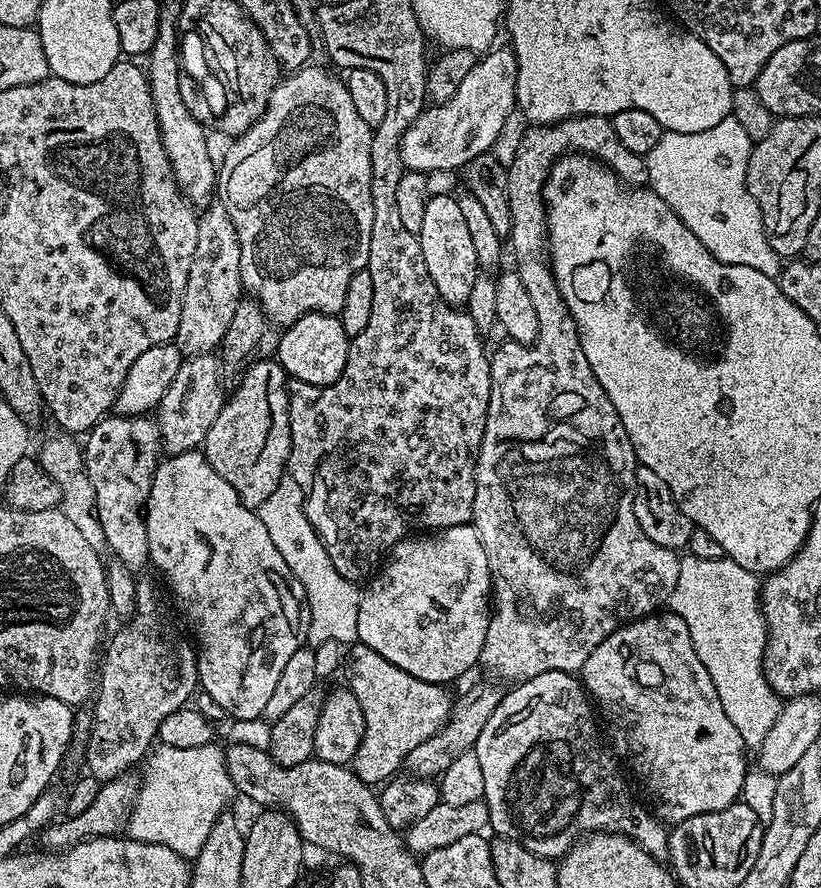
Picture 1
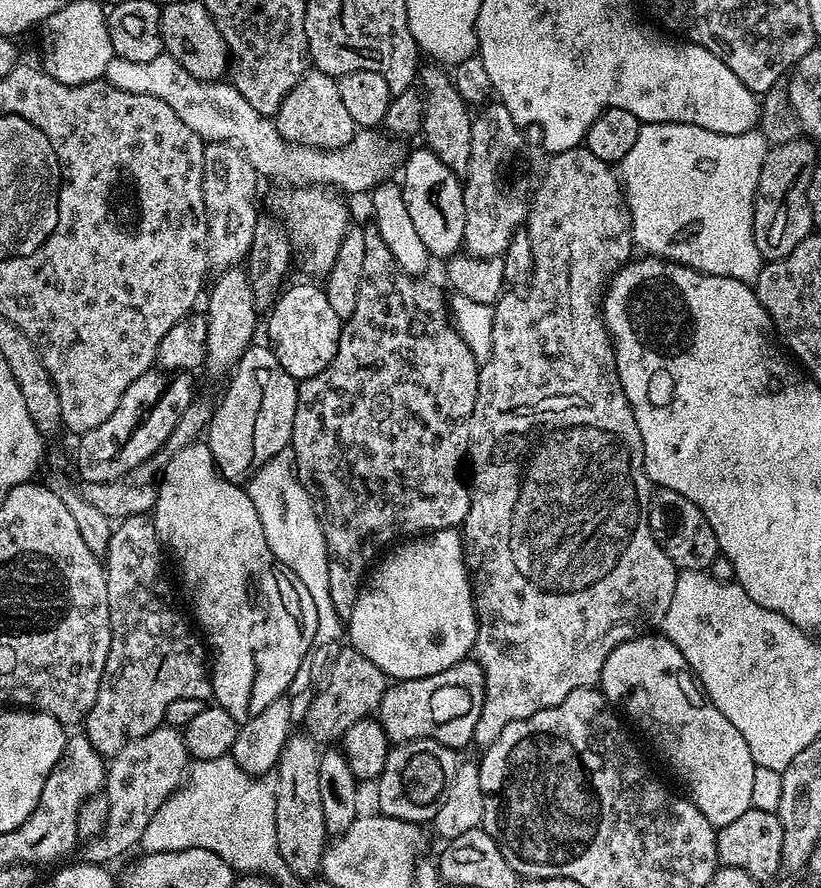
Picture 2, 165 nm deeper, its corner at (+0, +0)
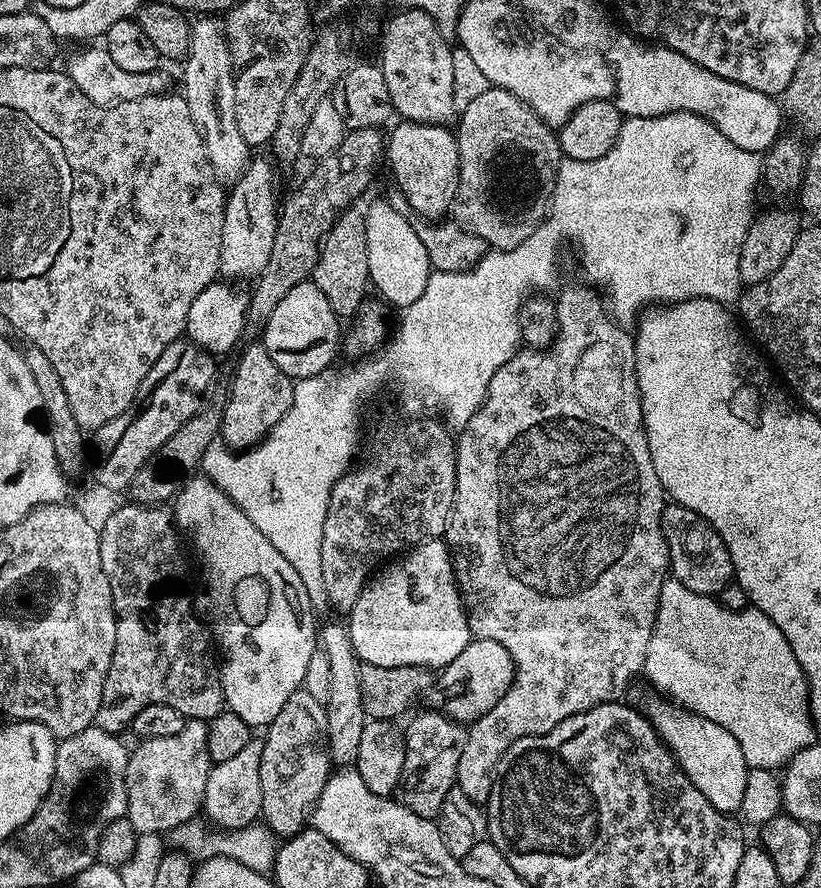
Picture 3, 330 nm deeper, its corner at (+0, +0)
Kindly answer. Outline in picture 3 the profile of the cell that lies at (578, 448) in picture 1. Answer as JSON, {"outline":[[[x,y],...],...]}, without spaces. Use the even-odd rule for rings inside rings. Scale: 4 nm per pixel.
{"outline":[[[591,287],[586,288],[564,288],[559,289],[560,297],[555,297],[556,303],[556,337],[547,348],[541,350],[539,348],[531,348],[529,346],[521,347],[510,358],[510,362],[506,362],[494,374],[494,378],[490,378],[490,386],[488,387],[488,397],[482,402],[482,406],[474,414],[474,418],[470,418],[470,422],[464,428],[459,429],[458,439],[456,440],[456,497],[452,503],[452,517],[448,520],[448,528],[444,531],[443,541],[448,546],[449,552],[452,553],[452,569],[456,575],[456,587],[460,589],[460,599],[464,601],[465,609],[468,613],[468,628],[472,631],[473,637],[478,640],[489,640],[490,642],[498,642],[498,646],[506,646],[506,650],[510,654],[510,658],[516,663],[516,668],[522,668],[524,674],[516,674],[518,677],[518,690],[513,690],[512,687],[506,690],[506,694],[493,706],[486,714],[482,714],[482,718],[475,720],[473,724],[467,729],[468,737],[462,746],[462,758],[458,758],[458,774],[456,775],[456,787],[460,788],[466,798],[470,798],[474,803],[484,806],[487,805],[490,794],[492,793],[492,782],[494,773],[496,771],[496,764],[502,758],[502,754],[506,754],[506,750],[514,742],[518,742],[518,738],[526,738],[527,736],[541,736],[550,730],[554,730],[554,726],[558,726],[558,722],[562,722],[566,718],[570,718],[574,714],[582,714],[586,710],[590,710],[599,704],[611,704],[619,701],[620,696],[628,688],[628,683],[637,675],[638,677],[644,671],[644,663],[646,662],[646,646],[650,646],[650,634],[654,630],[654,622],[658,614],[658,606],[660,605],[660,595],[662,594],[662,586],[665,580],[669,579],[670,569],[668,567],[668,547],[666,546],[666,538],[662,534],[662,526],[660,525],[660,515],[666,503],[666,493],[664,487],[660,484],[658,478],[658,470],[654,470],[654,458],[650,458],[650,446],[646,438],[646,430],[644,429],[644,419],[642,418],[642,402],[640,401],[640,391],[638,390],[638,378],[636,377],[636,342],[633,333],[627,327],[621,326],[612,319],[605,301],[602,299],[599,291],[593,290]]]}

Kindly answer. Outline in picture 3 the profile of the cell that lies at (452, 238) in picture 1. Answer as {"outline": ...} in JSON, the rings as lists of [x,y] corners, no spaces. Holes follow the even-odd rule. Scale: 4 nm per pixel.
{"outline":[[[406,120],[397,125],[397,128],[392,133],[389,131],[386,136],[386,164],[392,167],[396,184],[400,187],[401,194],[408,199],[409,206],[417,212],[415,215],[429,222],[439,221],[451,213],[452,200],[458,190],[460,159],[456,133],[451,127],[442,124],[423,124]]]}

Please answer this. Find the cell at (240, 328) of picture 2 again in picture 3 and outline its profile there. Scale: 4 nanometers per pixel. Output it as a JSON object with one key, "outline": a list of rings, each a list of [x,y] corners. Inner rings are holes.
{"outline":[[[249,159],[248,168],[240,179],[231,185],[224,201],[224,221],[222,222],[222,250],[220,251],[220,276],[228,282],[248,280],[259,277],[266,262],[270,262],[270,250],[274,250],[274,234],[278,219],[278,200],[276,204],[276,169],[271,159]]]}

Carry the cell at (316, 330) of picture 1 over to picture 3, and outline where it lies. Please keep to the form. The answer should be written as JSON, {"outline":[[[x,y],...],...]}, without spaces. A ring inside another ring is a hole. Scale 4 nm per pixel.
{"outline":[[[305,282],[294,286],[278,307],[274,314],[270,314],[270,322],[266,322],[262,333],[264,349],[274,358],[274,366],[282,370],[282,374],[292,377],[293,381],[305,380],[317,376],[320,372],[327,372],[333,367],[332,359],[342,348],[341,317],[330,310],[330,302],[326,302],[326,294],[318,290],[318,286]]]}

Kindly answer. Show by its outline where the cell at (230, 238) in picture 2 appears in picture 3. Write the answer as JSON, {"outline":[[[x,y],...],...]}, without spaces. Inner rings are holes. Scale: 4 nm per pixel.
{"outline":[[[204,14],[193,19],[190,24],[192,41],[184,64],[184,89],[182,95],[190,106],[190,118],[202,134],[210,166],[214,166],[217,176],[224,182],[235,182],[248,168],[250,149],[246,138],[238,131],[236,117],[236,69],[232,67],[232,55],[228,49],[228,39],[224,36],[224,25],[219,19]]]}

